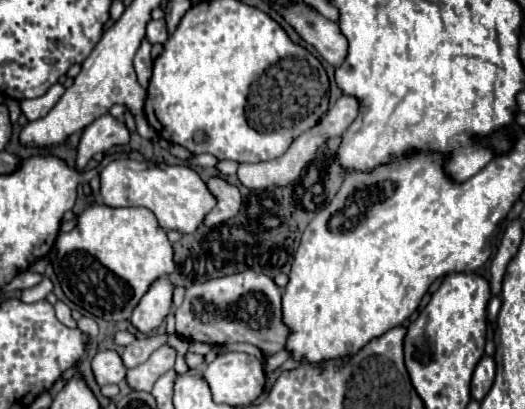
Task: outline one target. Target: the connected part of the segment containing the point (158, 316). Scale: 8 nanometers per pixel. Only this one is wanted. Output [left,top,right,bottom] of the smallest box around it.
[131,278,173,336]

